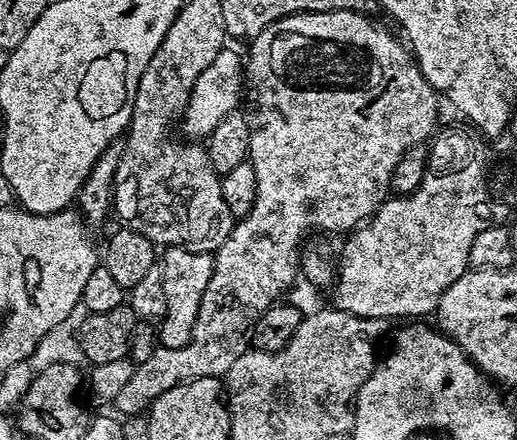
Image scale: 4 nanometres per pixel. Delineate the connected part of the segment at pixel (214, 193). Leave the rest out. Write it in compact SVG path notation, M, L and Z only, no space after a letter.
M132 142L132 154L120 158L116 169L116 188L112 192L115 217L120 217L125 227L142 232L151 242L161 247L187 246L189 250L215 252L230 236L234 219L226 200L222 200L221 175L210 164L208 151L200 144L181 144L177 149L170 146L140 146Z

